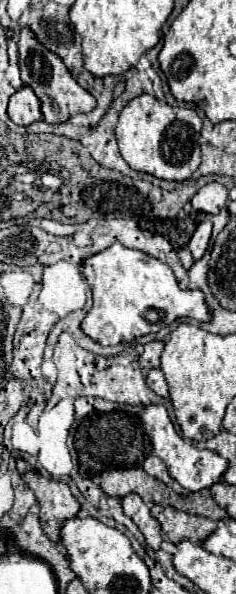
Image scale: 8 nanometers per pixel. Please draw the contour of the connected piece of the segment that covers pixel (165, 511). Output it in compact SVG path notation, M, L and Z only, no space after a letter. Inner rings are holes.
M153 506L151 514L161 522L163 538L173 544L179 544L183 540L205 542L217 530L217 524L213 520L191 516L171 506Z

